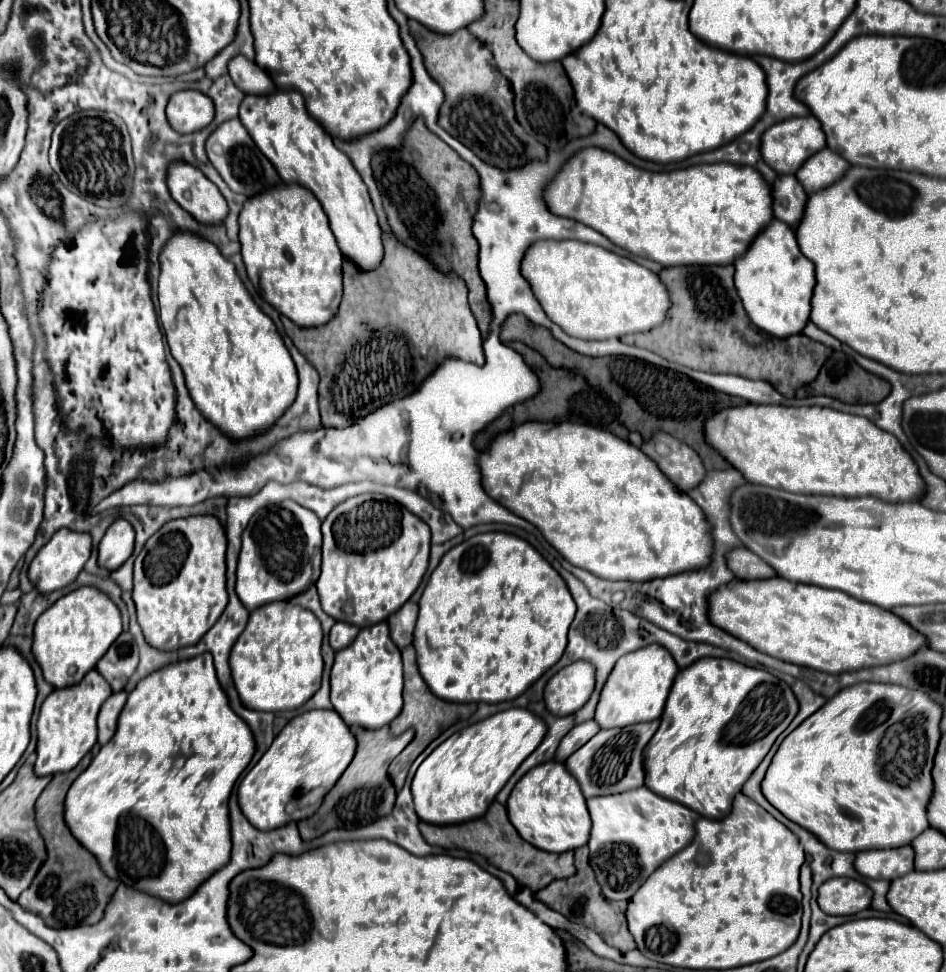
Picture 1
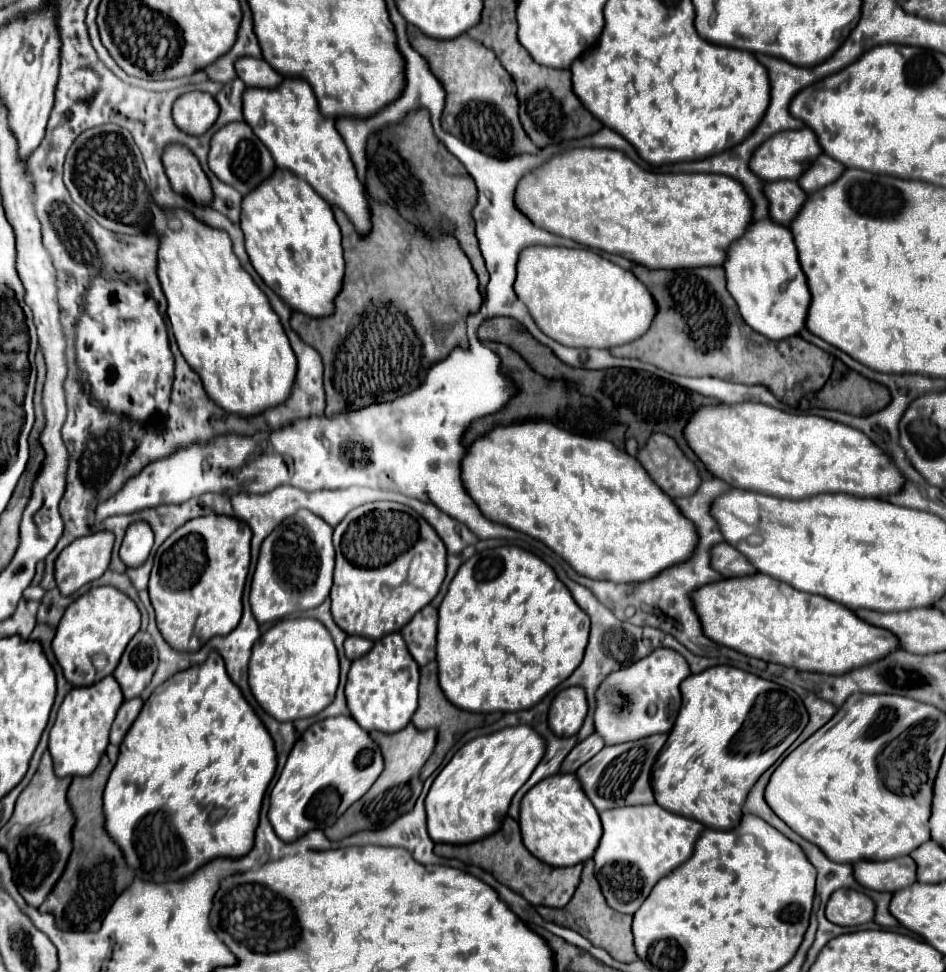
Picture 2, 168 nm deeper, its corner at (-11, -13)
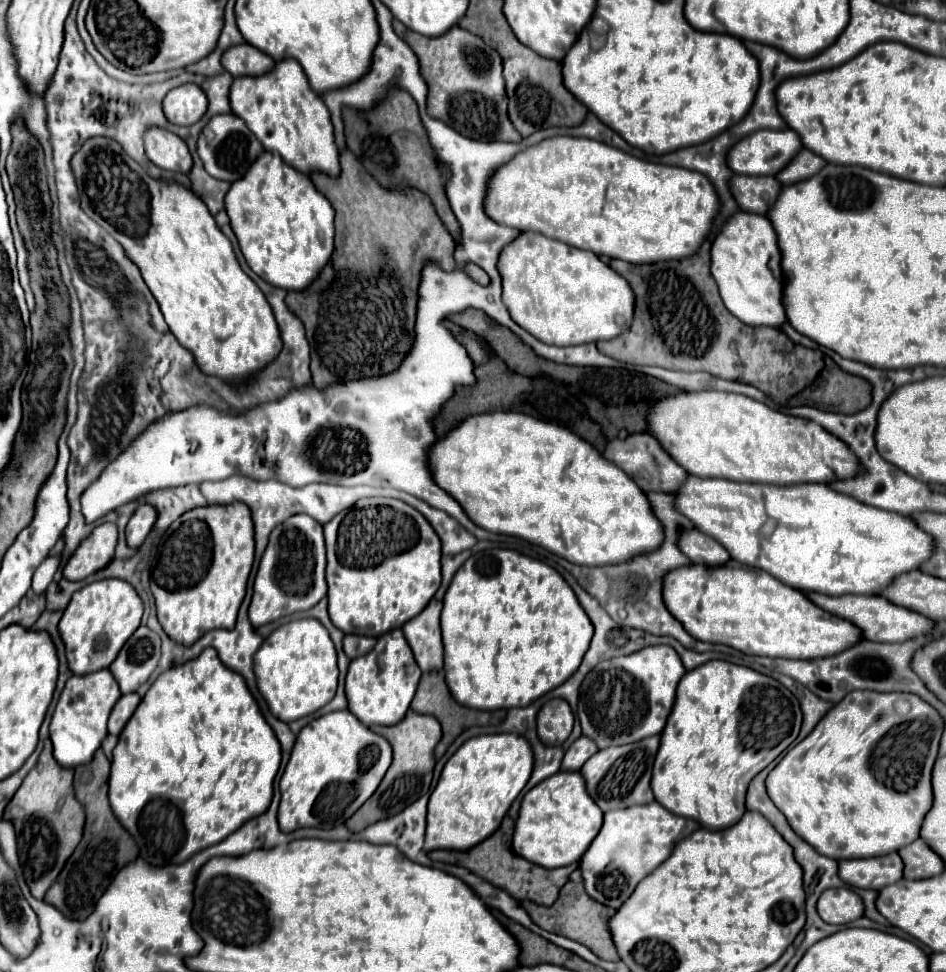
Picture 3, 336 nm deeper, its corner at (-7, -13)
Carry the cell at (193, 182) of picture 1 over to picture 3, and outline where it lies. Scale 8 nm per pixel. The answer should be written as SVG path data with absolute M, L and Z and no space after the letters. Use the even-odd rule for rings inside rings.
M159 128L147 130L145 154L155 166L165 170L179 170L181 174L189 174L193 166L187 144L179 136L167 130L159 130Z

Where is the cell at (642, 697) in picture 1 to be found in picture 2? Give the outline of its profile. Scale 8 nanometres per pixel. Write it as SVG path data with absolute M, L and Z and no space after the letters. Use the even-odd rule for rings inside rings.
M671 648L653 650L647 658L641 658L623 670L615 670L615 674L609 674L597 690L593 716L595 732L605 740L607 746L633 742L635 738L645 738L647 734L669 732L681 708L679 684L689 674L687 660Z

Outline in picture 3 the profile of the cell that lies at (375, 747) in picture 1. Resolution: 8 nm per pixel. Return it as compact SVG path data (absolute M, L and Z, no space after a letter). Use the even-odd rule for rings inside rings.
M411 710L407 712L407 716L399 724L395 724L395 726L371 726L371 730L375 734L383 736L391 744L393 762L391 762L385 778L377 786L375 794L361 806L361 810L355 812L355 816L351 816L345 822L345 826L351 832L359 832L367 824L375 824L377 820L385 820L385 818L391 818L391 816L399 814L405 806L419 800L429 790L429 784L431 784L431 778L433 778L433 766L435 766L433 748L441 740L439 722L431 716L415 714ZM377 796L379 796L379 816L377 816Z

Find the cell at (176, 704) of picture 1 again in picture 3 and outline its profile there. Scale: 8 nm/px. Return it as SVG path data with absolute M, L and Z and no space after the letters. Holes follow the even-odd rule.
M205 648L199 658L163 672L153 682L149 692L143 696L135 714L129 718L127 726L119 734L119 742L113 750L113 764L111 764L111 776L109 776L109 802L119 824L123 824L123 828L133 836L141 858L145 858L151 866L181 864L181 862L187 862L187 858L195 856L197 852L205 850L207 846L215 846L215 842L221 842L223 838L227 838L227 834L233 834L247 820L261 816L269 808L271 796L273 796L273 778L279 770L279 764L281 764L279 742L271 726L261 716L243 678L239 678L237 672L231 672L227 666L223 666L223 662L217 658L217 652L213 648Z

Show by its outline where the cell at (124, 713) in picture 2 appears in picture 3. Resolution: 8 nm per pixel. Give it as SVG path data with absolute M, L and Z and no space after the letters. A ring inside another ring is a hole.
M127 694L127 696L119 698L119 702L115 704L115 708L109 716L109 734L113 734L113 736L121 734L121 730L125 728L127 720L131 718L131 714L139 706L139 702L141 702L139 694Z

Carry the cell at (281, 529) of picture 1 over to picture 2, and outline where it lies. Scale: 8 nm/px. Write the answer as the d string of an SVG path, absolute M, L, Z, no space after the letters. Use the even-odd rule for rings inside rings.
M301 508L285 518L261 544L259 562L251 582L251 610L259 624L281 620L293 612L311 610L329 596L333 582L333 528L319 516Z

